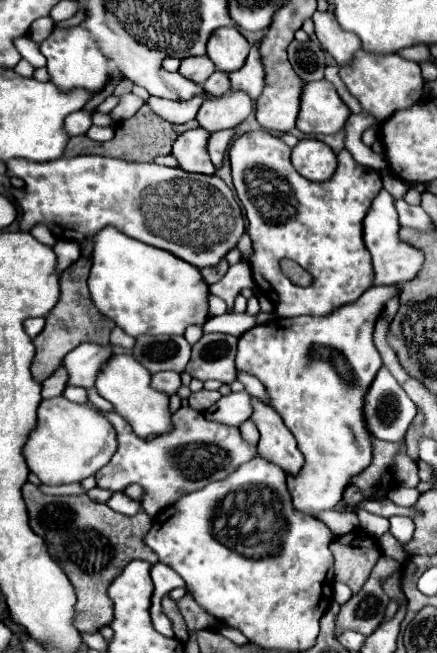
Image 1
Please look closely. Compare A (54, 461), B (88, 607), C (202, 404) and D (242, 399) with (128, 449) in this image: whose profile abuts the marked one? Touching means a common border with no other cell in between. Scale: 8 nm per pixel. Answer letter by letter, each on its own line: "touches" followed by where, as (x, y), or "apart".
A: touches (116, 446)
B: touches (146, 513)
C: touches (195, 409)
D: touches (218, 421)

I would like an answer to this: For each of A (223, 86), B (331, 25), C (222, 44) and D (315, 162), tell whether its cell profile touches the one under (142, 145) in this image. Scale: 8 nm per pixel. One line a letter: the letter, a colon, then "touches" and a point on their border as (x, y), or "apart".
A: apart
B: apart
C: apart
D: apart

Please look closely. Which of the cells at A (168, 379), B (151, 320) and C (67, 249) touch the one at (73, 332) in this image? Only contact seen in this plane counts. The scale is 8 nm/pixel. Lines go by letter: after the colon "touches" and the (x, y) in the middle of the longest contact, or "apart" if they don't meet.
A: apart
B: touches (91, 298)
C: touches (70, 265)

